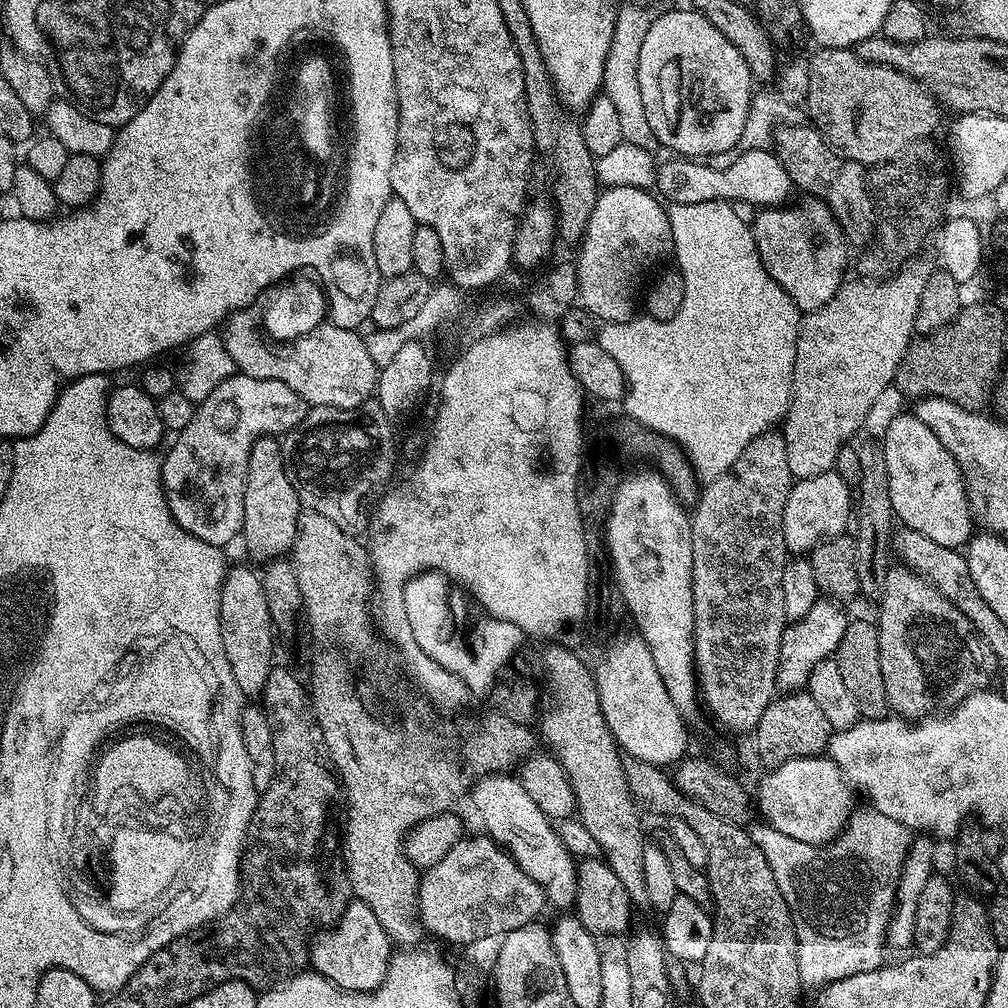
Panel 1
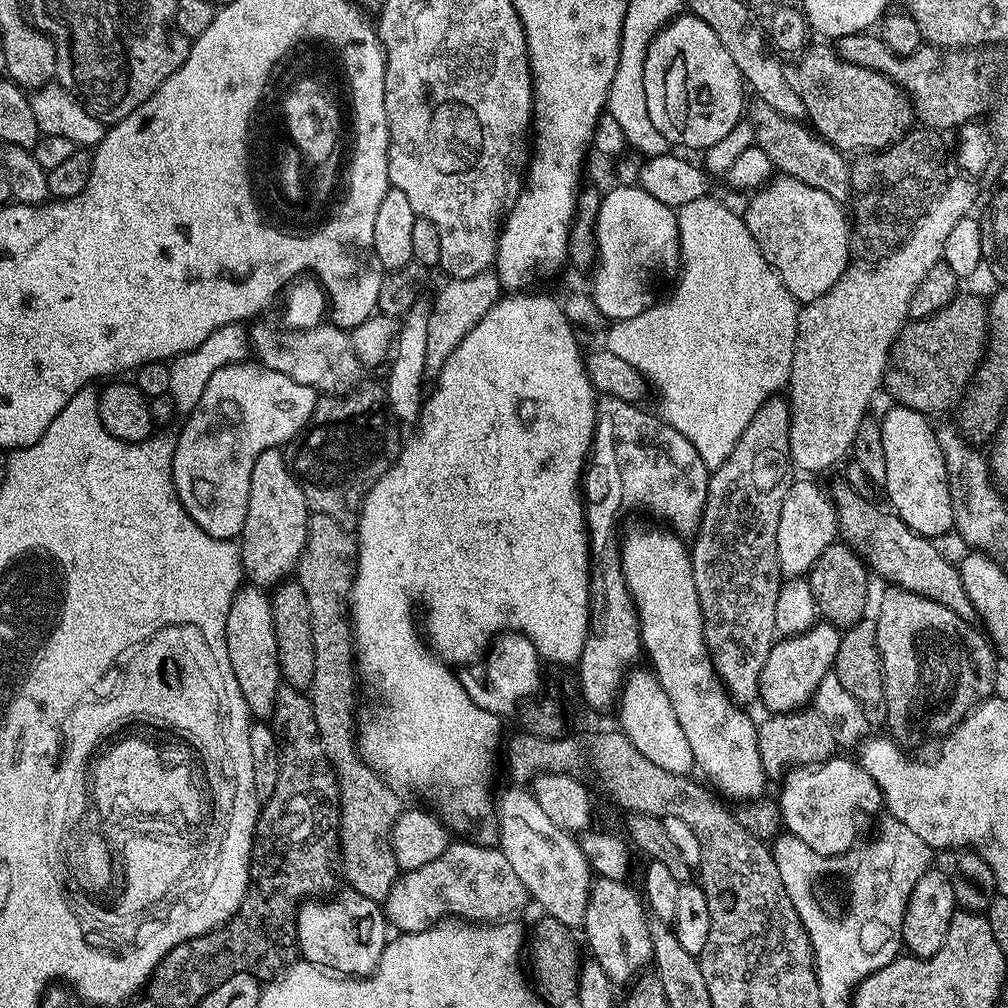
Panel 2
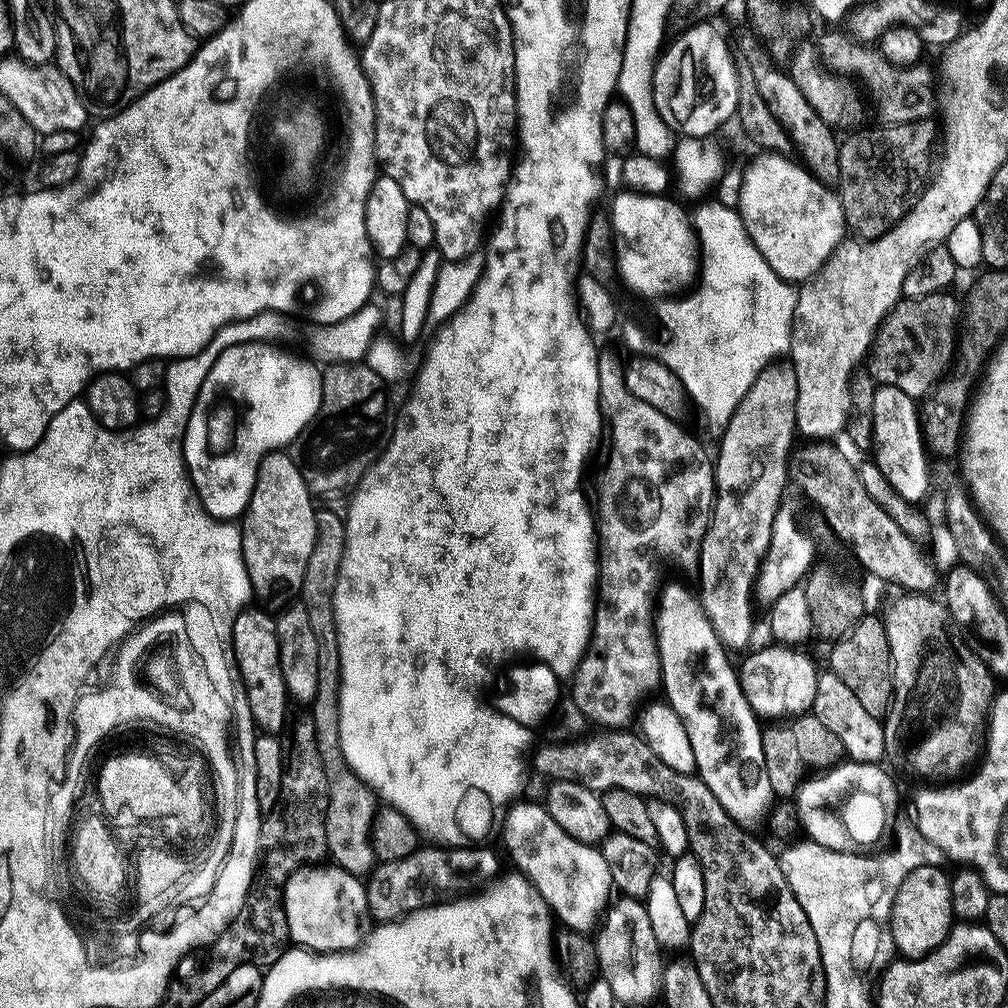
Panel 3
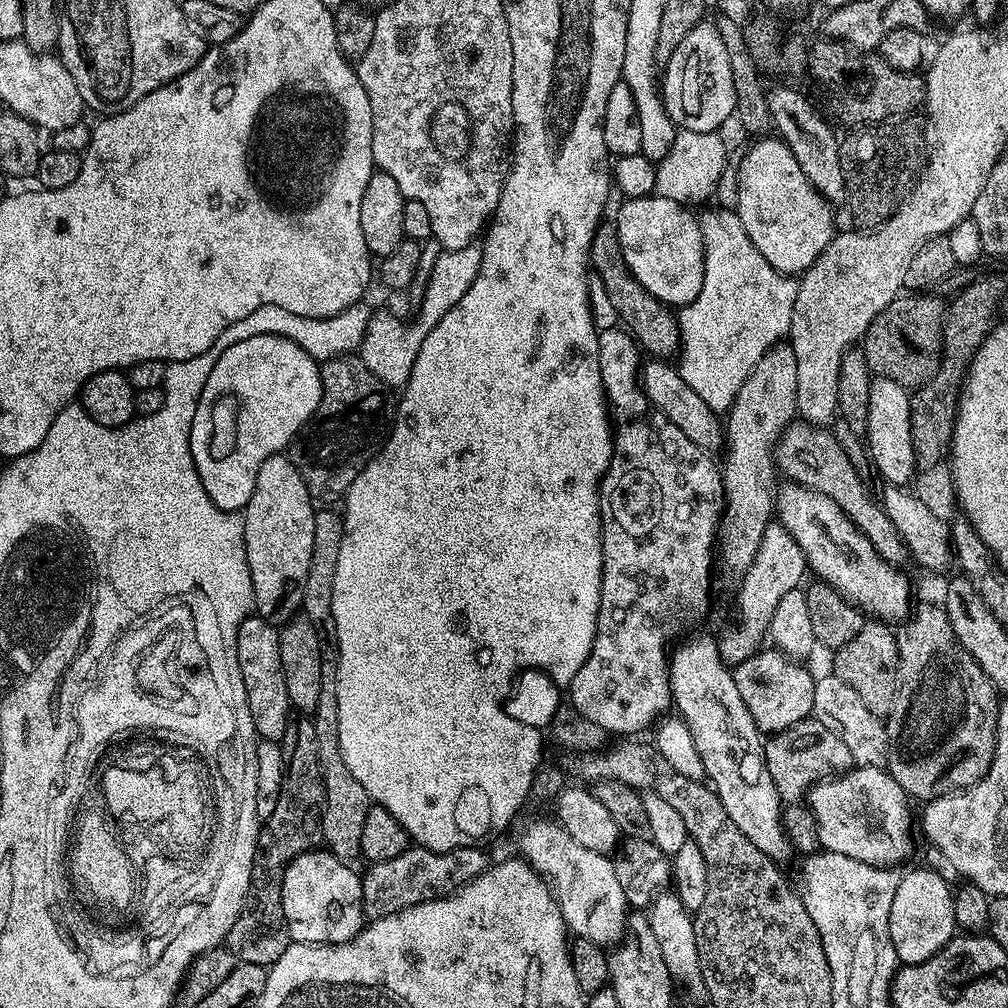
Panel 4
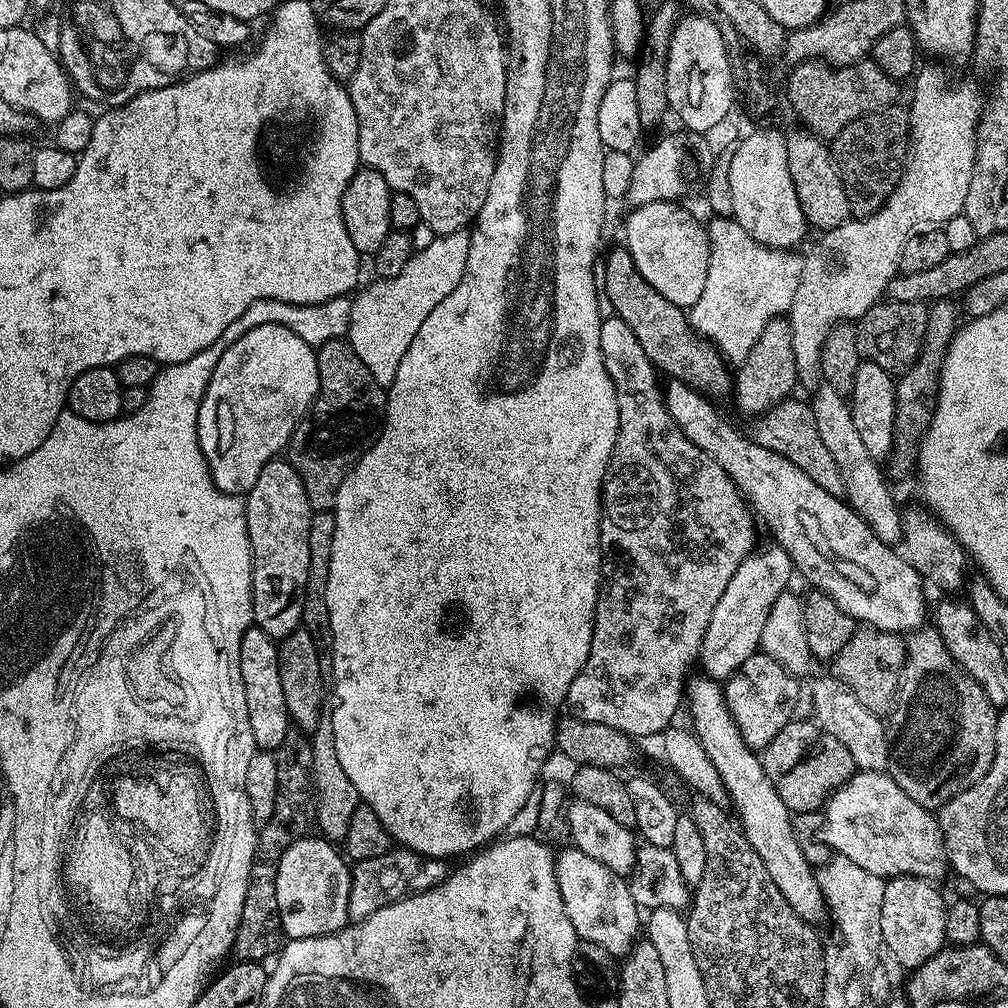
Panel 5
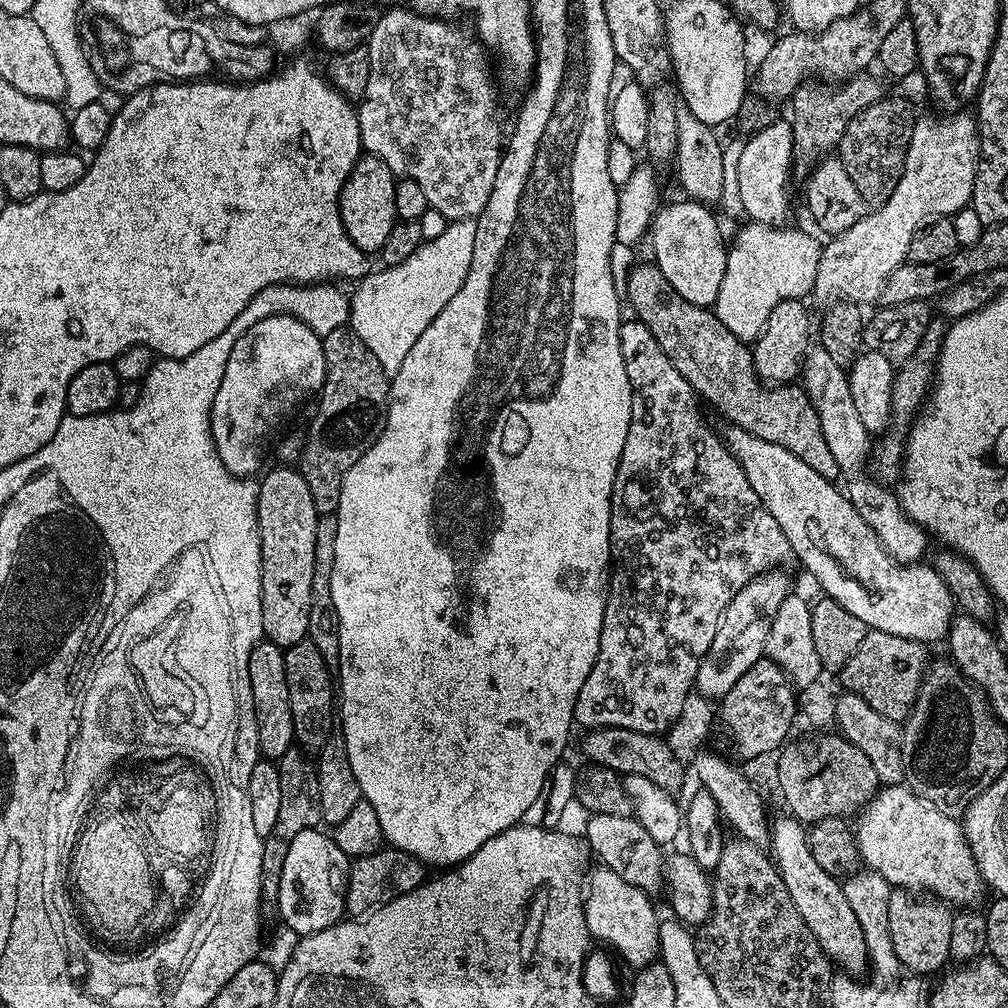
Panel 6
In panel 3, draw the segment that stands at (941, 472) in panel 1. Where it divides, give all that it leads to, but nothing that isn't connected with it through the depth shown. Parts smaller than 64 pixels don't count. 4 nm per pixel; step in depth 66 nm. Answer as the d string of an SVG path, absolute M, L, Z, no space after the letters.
M892 386L877 387L874 394L872 417L874 418L874 459L878 470L886 478L900 499L909 506L916 503L928 492L928 460L930 453L926 447L922 416L916 413L917 401L913 397L902 394Z

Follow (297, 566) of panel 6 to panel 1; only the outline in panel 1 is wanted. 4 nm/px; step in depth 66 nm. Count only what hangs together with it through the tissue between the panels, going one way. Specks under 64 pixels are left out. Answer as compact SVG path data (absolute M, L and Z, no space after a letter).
M275 435L260 436L250 450L248 469L244 479L244 527L242 541L252 560L279 560L291 553L296 528L302 513L298 494L286 478L281 441Z

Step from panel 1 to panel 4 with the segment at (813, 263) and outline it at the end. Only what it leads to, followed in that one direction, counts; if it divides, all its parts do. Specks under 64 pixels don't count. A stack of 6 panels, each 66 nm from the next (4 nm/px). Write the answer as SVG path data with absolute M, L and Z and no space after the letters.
M760 138L736 168L738 198L736 219L742 222L750 242L781 274L803 274L826 250L834 235L833 205L802 174L802 166L779 138Z

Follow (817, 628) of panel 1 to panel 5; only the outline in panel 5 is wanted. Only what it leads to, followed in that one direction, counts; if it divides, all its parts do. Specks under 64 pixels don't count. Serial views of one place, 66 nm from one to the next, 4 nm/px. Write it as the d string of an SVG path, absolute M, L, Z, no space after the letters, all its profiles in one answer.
M757 654L748 658L723 685L728 708L735 717L744 740L752 749L767 748L784 727L792 723L797 715L796 707L800 704L800 684L801 681L778 662L766 655Z

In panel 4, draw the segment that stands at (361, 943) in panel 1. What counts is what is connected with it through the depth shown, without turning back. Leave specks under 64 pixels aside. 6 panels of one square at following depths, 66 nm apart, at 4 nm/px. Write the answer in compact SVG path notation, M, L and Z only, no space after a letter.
M327 850L304 852L290 860L281 882L281 906L288 935L297 944L344 944L366 927L362 902L361 873L355 872L351 863L339 860Z

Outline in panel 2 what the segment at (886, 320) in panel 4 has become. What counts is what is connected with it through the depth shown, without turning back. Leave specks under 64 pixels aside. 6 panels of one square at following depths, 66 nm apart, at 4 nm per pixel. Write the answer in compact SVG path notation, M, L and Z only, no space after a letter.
M974 293L957 294L942 310L921 320L909 319L904 329L896 336L888 355L888 365L884 371L883 391L896 398L897 405L913 408L916 412L932 414L935 408L955 405L964 394L964 389L972 383L976 367L984 358L988 343L988 307L985 297Z

